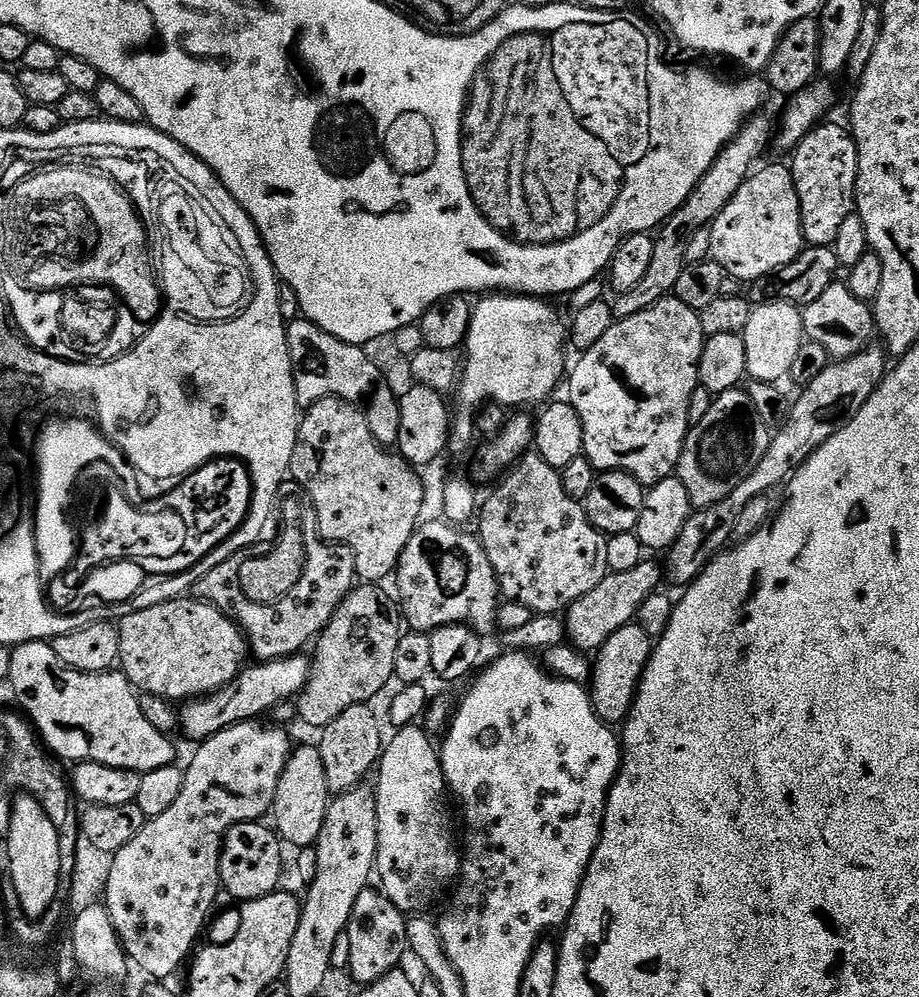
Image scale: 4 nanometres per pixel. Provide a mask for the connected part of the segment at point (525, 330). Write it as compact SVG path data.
M488 294L483 298L477 299L480 301L475 301L472 310L472 321L470 322L470 330L468 331L468 339L464 341L462 348L463 351L468 351L468 357L465 355L462 360L462 371L458 376L458 387L455 389L454 397L456 396L456 404L454 400L454 412L460 416L464 416L459 421L458 419L453 423L452 434L450 437L451 451L454 453L460 452L463 448L468 448L472 444L472 420L468 416L472 416L480 407L483 406L487 400L493 400L496 404L505 404L508 408L516 408L512 410L520 410L523 404L536 404L535 406L540 406L549 399L548 396L556 388L556 383L563 381L566 376L566 364L564 368L564 340L566 344L566 324L560 321L560 316L551 308L549 301L544 298L537 298L535 296L517 296L515 294Z

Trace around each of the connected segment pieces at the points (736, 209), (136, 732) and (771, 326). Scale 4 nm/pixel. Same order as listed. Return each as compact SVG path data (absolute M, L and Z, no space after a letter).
M787 163L766 164L753 171L709 227L710 260L722 266L725 277L745 282L771 277L806 248L792 169Z
M43 640L17 644L11 649L11 654L7 683L12 684L17 702L24 707L23 715L34 725L49 753L57 752L62 759L72 760L71 762L105 764L141 774L177 763L176 748L168 741L171 739L165 733L154 730L150 722L146 722L137 693L123 671L75 672L72 668L63 667L58 662L51 643Z
M784 300L755 305L750 314L750 322L746 322L746 330L742 335L746 348L748 376L761 384L775 385L780 382L776 380L783 381L798 355L799 348L806 343L801 309L796 304Z

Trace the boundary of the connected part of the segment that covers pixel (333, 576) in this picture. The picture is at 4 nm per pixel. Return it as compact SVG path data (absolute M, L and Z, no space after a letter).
M312 538L307 541L308 559L305 562L304 573L298 580L297 585L276 604L259 604L258 602L250 602L250 599L246 598L239 588L239 566L241 561L236 558L222 562L220 566L215 566L194 587L195 599L202 600L205 604L213 604L219 612L226 613L239 624L240 631L243 632L244 638L248 642L251 655L256 656L257 661L281 660L287 656L303 653L305 651L304 647L308 643L309 647L323 632L330 622L330 618L335 614L338 605L346 599L354 587L357 574L350 549L343 546L333 546L320 538L315 539Z

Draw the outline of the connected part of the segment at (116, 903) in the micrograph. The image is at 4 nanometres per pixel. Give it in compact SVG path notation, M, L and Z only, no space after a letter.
M249 722L247 724L235 724L226 730L222 730L218 734L214 734L210 739L203 741L199 745L200 748L192 756L192 761L186 765L186 771L183 773L184 781L182 782L181 792L174 804L168 810L158 814L157 817L149 819L145 823L142 831L137 834L130 842L126 842L126 846L122 846L122 850L118 850L113 858L113 866L110 869L109 882L105 886L103 903L109 912L109 918L116 927L117 938L120 939L129 961L133 965L136 964L145 972L146 975L152 976L153 981L167 981L167 976L172 976L180 967L185 967L186 961L193 955L194 949L197 947L196 939L200 936L200 927L204 924L204 919L208 916L208 911L212 908L212 903L216 900L216 888L221 887L220 883L220 846L224 842L224 836L228 830L235 824L251 824L264 818L272 812L272 803L276 797L276 787L280 781L280 772L284 768L284 763L292 754L294 741L287 736L280 728L267 728L266 725L260 724L264 722Z

